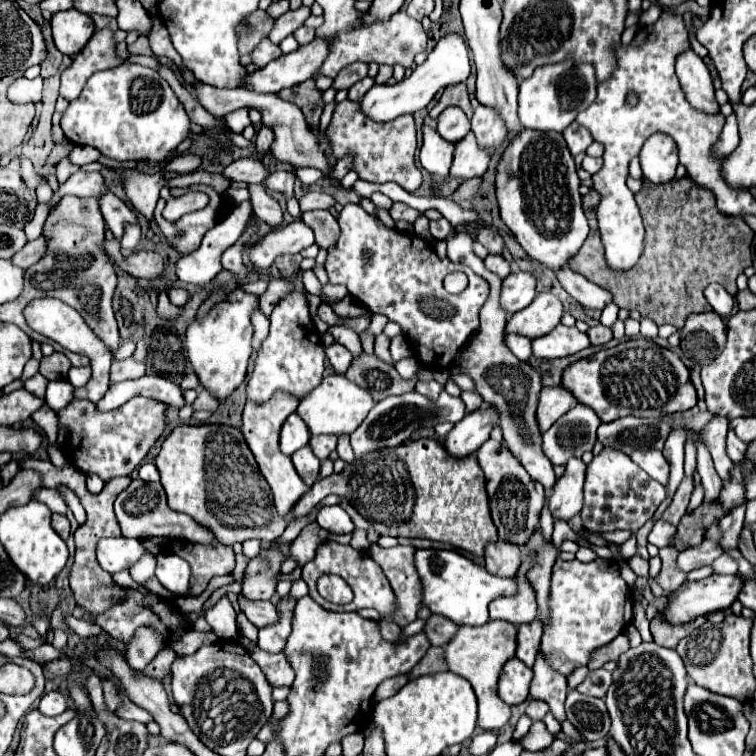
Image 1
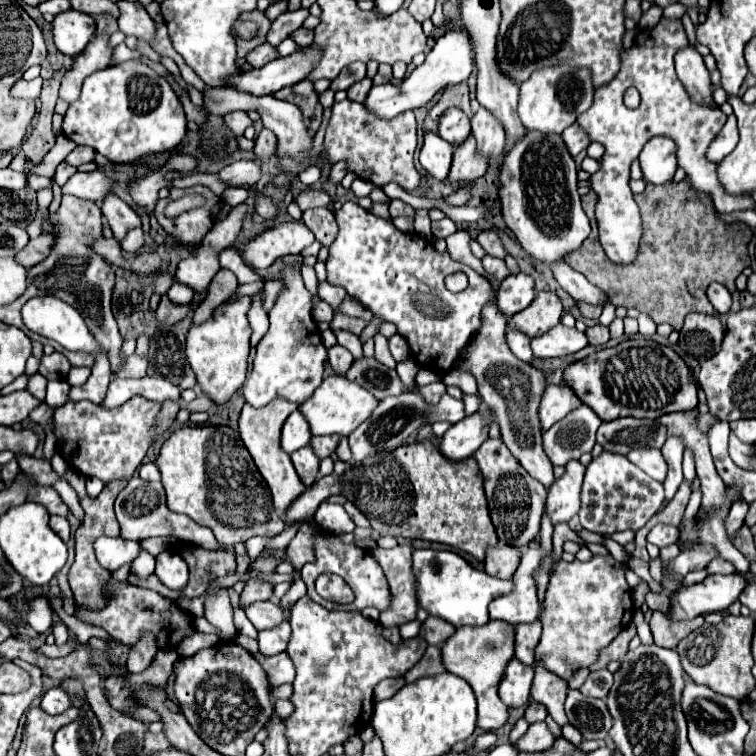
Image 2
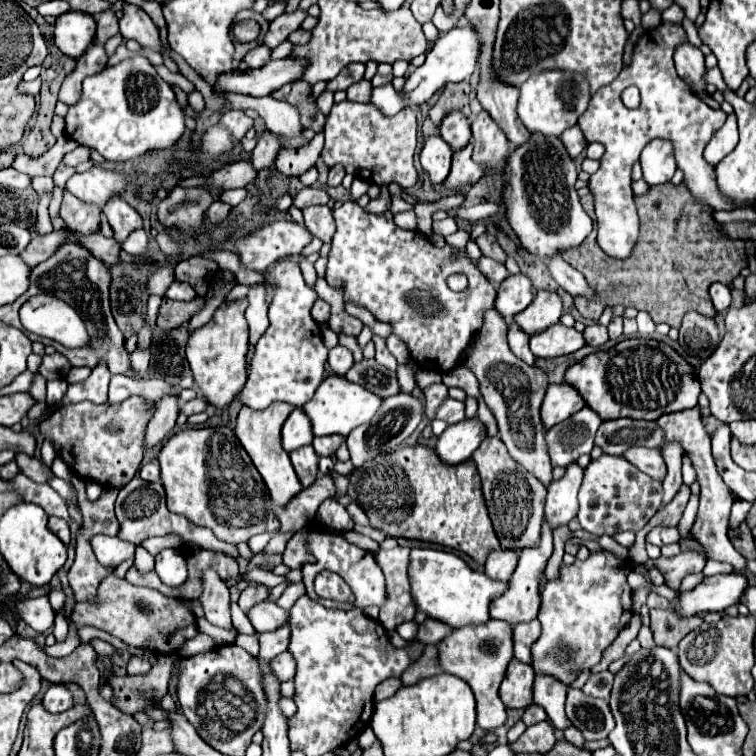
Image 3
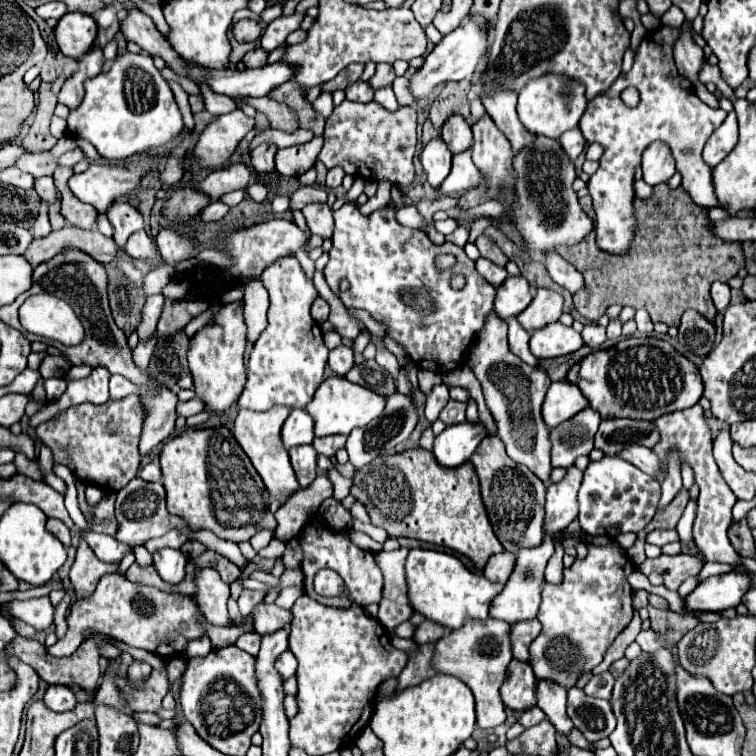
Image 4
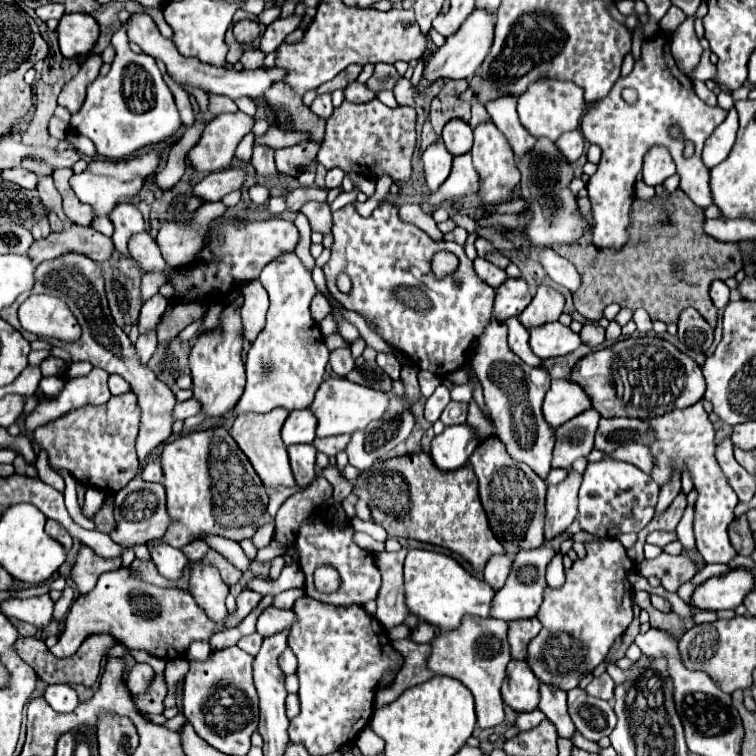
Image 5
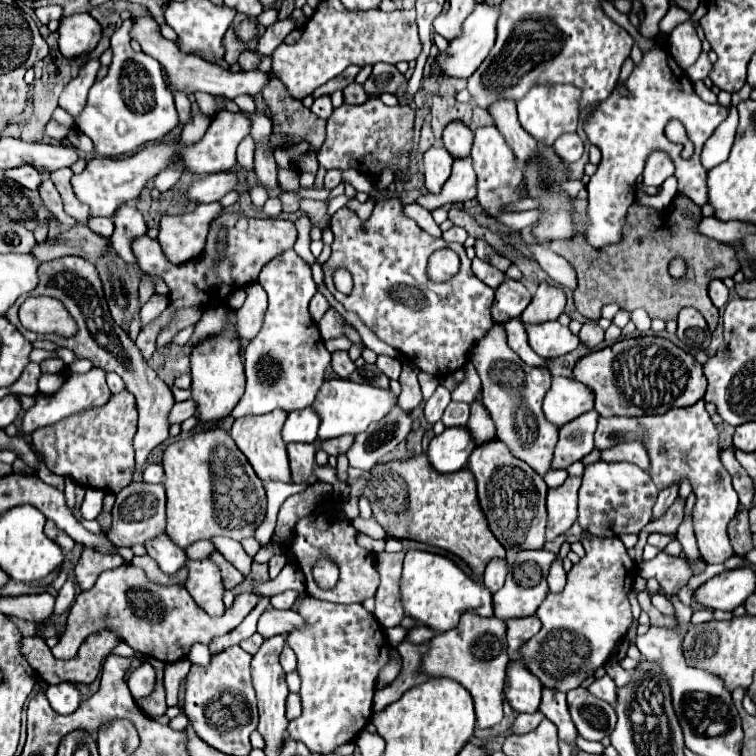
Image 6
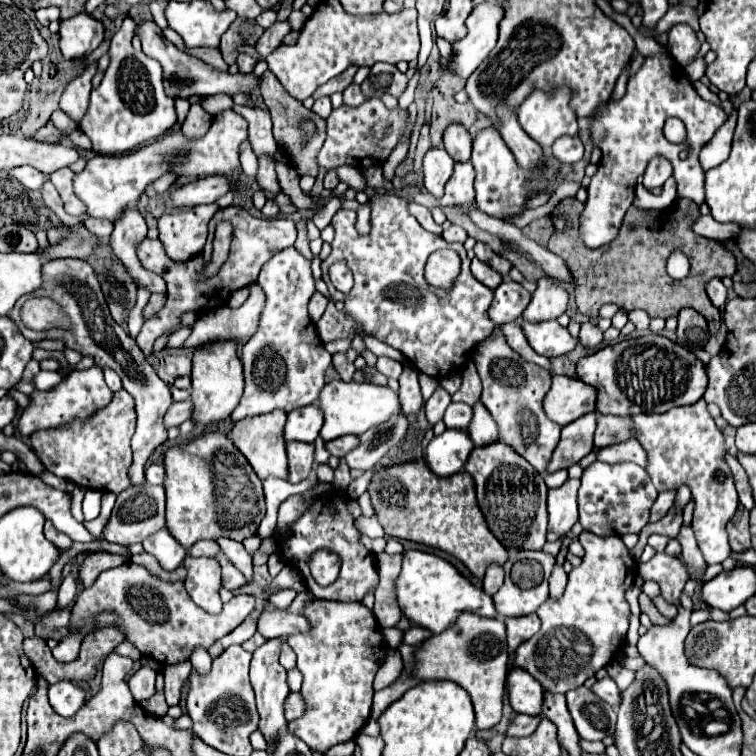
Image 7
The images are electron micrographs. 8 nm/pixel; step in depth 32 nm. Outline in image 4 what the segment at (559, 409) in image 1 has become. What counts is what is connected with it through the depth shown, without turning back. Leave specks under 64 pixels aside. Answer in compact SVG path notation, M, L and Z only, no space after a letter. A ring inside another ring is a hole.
M560 380L560 382L552 382L552 386L546 392L546 400L542 404L542 416L544 422L550 428L554 428L570 420L572 416L576 416L576 412L582 412L588 406L590 406L588 400L582 396L576 384L570 384L568 380Z

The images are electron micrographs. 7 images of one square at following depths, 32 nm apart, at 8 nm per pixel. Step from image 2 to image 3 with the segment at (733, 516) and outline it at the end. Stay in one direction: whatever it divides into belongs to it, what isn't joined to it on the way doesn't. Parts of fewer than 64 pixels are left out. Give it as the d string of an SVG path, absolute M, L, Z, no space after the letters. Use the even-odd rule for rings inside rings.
M735 500L731 508L729 529L736 528L736 526L739 526L746 519L752 505L753 503L744 500Z

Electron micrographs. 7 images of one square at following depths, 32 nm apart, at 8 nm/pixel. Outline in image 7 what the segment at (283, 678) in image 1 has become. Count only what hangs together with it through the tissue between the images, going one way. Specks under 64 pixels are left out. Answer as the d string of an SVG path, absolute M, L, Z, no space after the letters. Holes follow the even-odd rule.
M284 640L282 642L282 652L280 652L280 664L286 668L286 670L290 670L290 668L294 668L296 666L296 654L292 652L292 648L288 646L288 642Z

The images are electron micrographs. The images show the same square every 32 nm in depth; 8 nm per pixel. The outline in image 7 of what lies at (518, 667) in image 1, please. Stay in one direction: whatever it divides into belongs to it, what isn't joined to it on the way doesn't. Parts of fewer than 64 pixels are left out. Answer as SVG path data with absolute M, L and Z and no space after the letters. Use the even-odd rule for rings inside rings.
M510 668L508 674L508 696L510 704L518 714L542 716L544 688L528 672L520 668Z

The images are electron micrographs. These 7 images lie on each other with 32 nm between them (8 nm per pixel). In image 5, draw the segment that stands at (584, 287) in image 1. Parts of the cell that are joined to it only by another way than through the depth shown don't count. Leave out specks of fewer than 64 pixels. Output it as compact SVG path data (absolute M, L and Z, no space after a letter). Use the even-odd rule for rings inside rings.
M536 248L538 256L540 256L540 264L542 268L548 272L548 276L558 282L560 286L566 286L568 290L578 290L580 286L580 276L576 272L576 268L562 256L558 256L552 248Z

